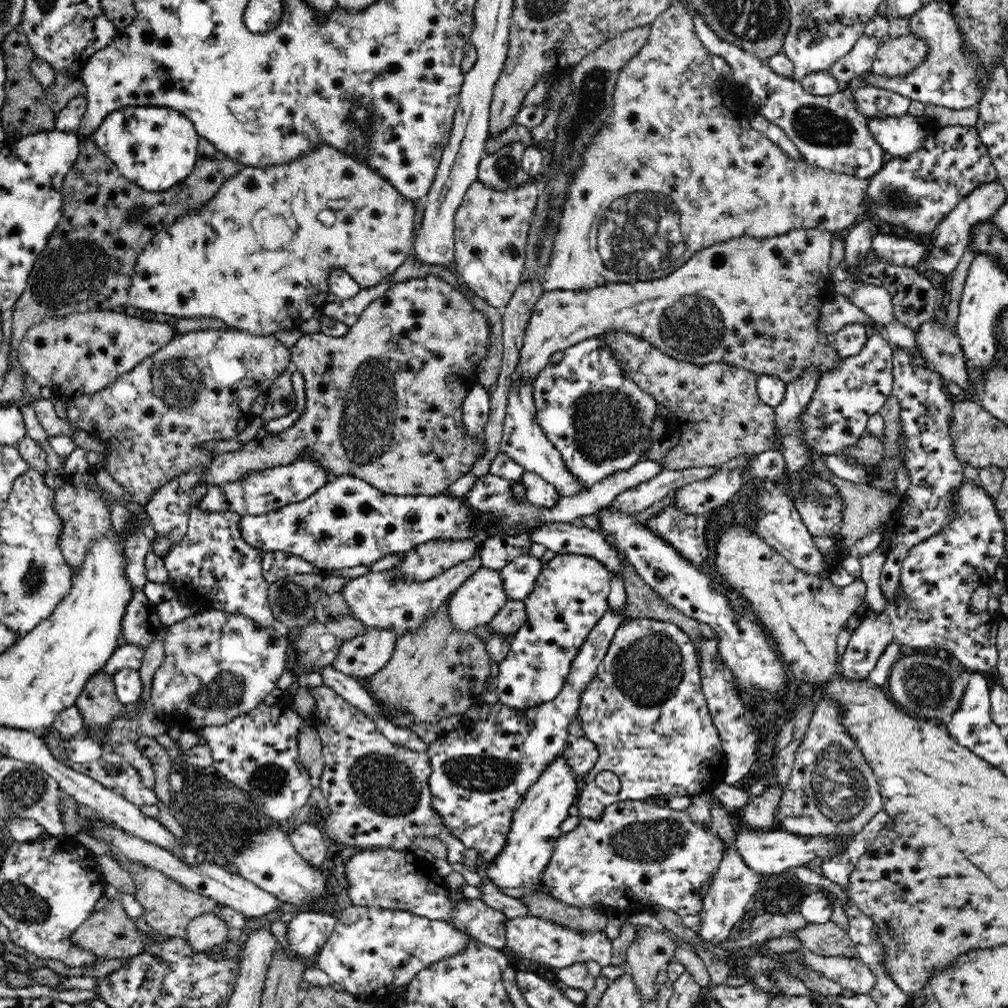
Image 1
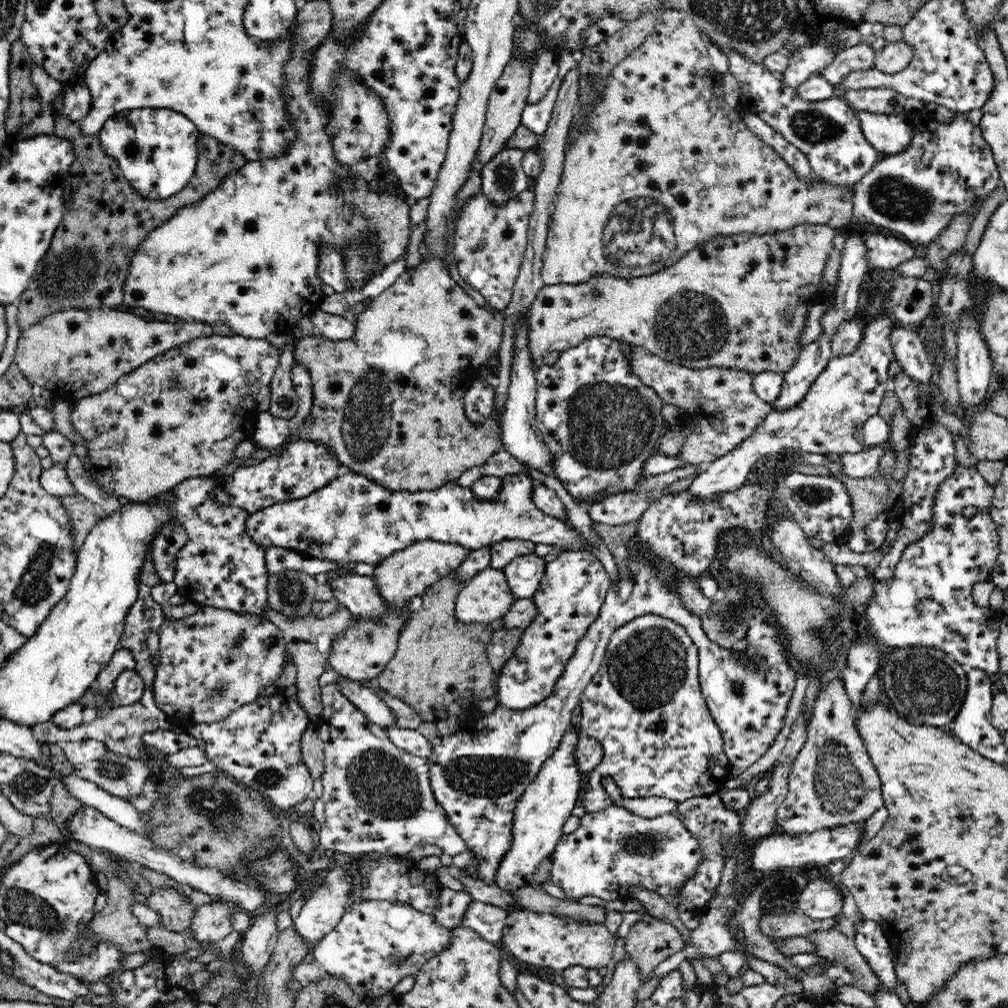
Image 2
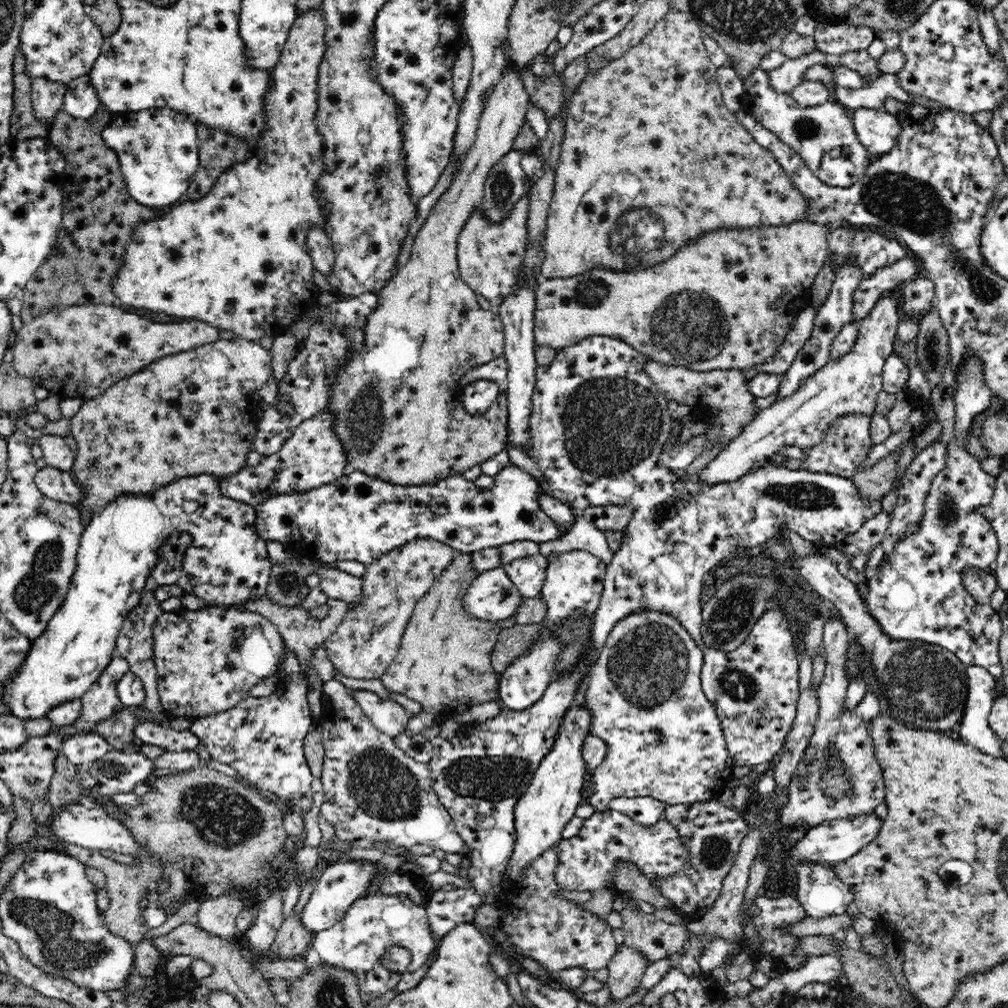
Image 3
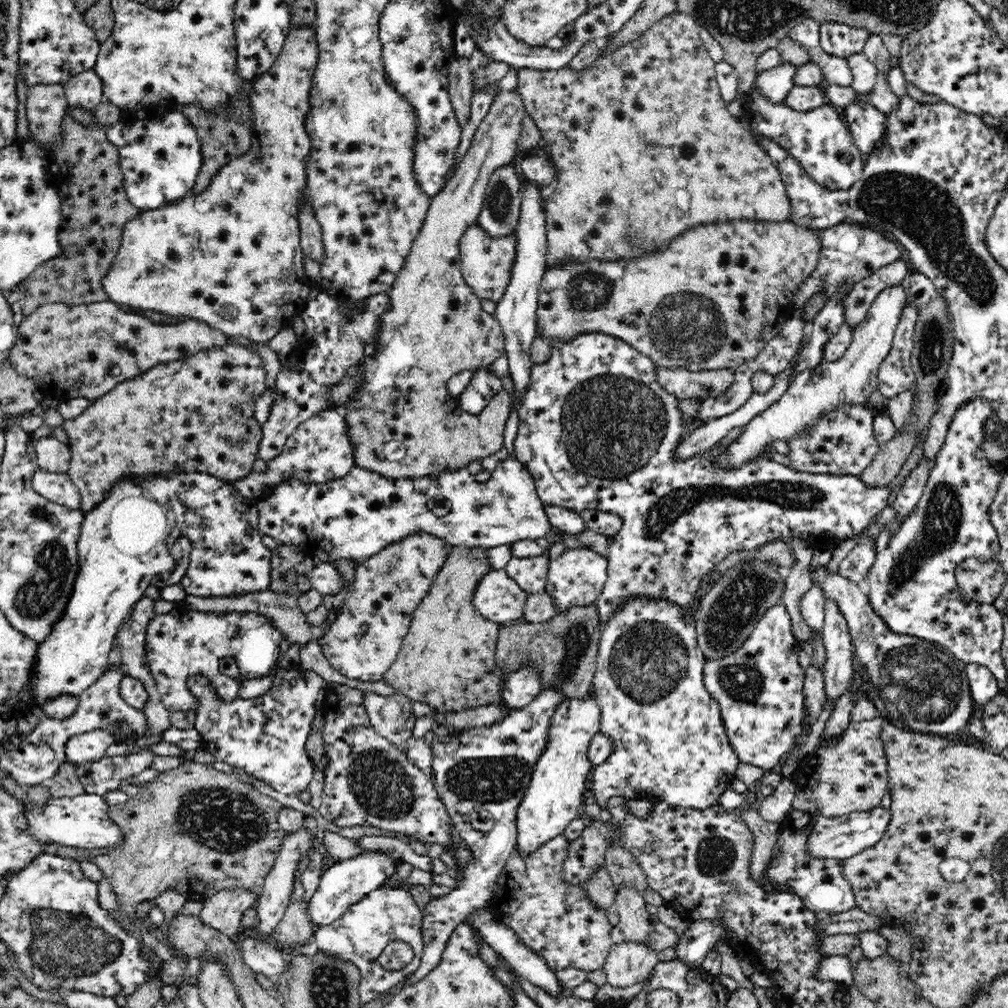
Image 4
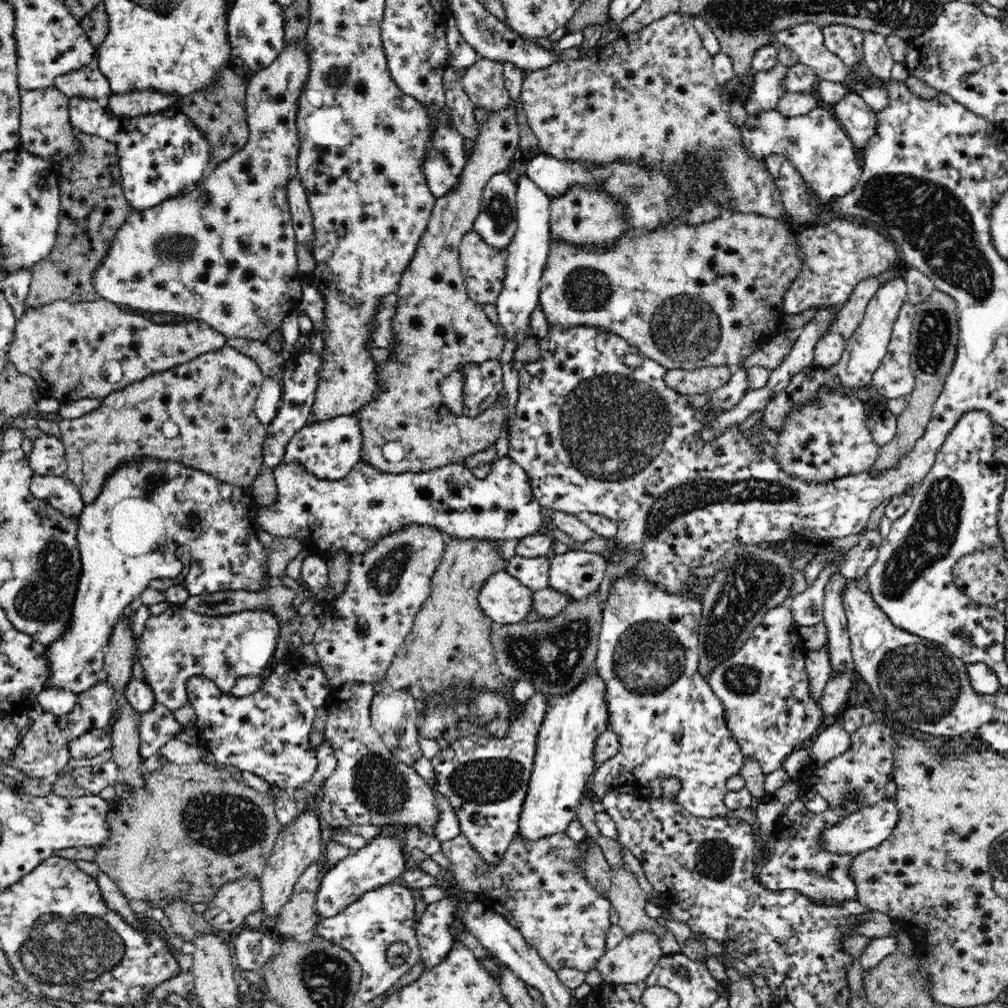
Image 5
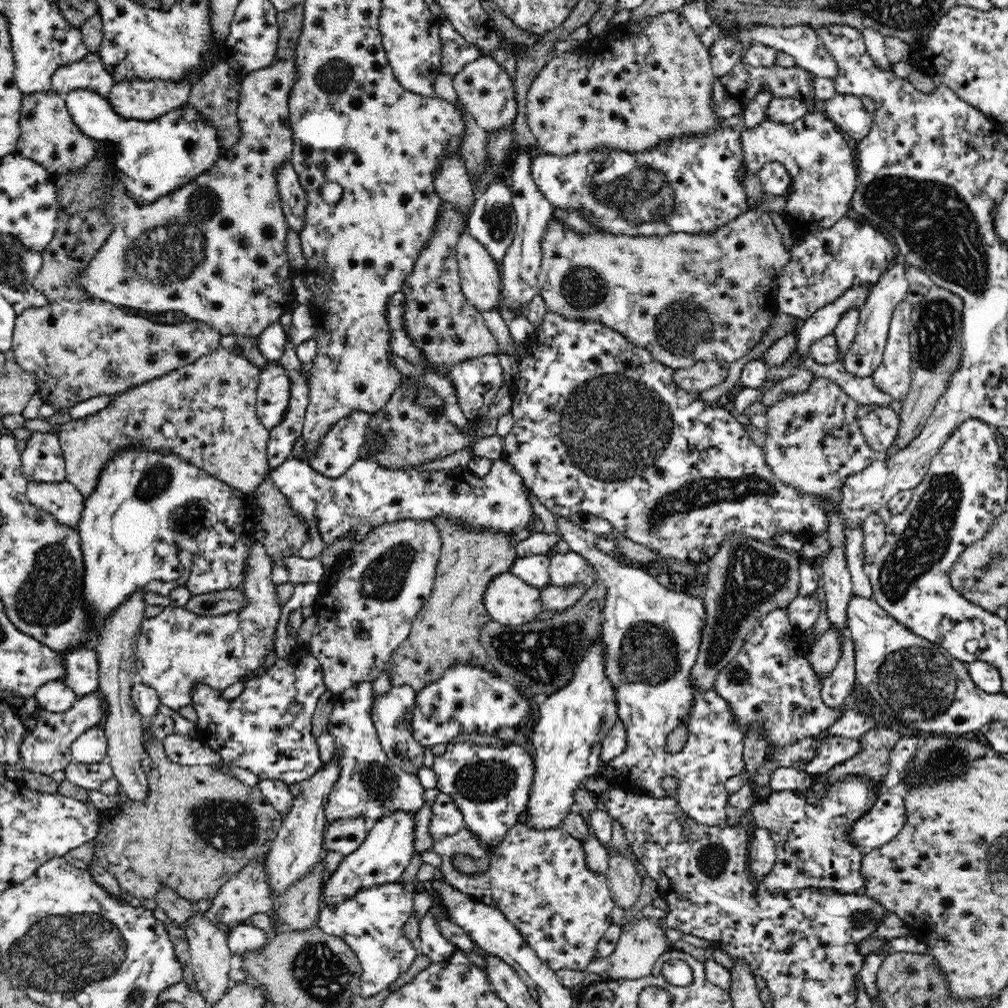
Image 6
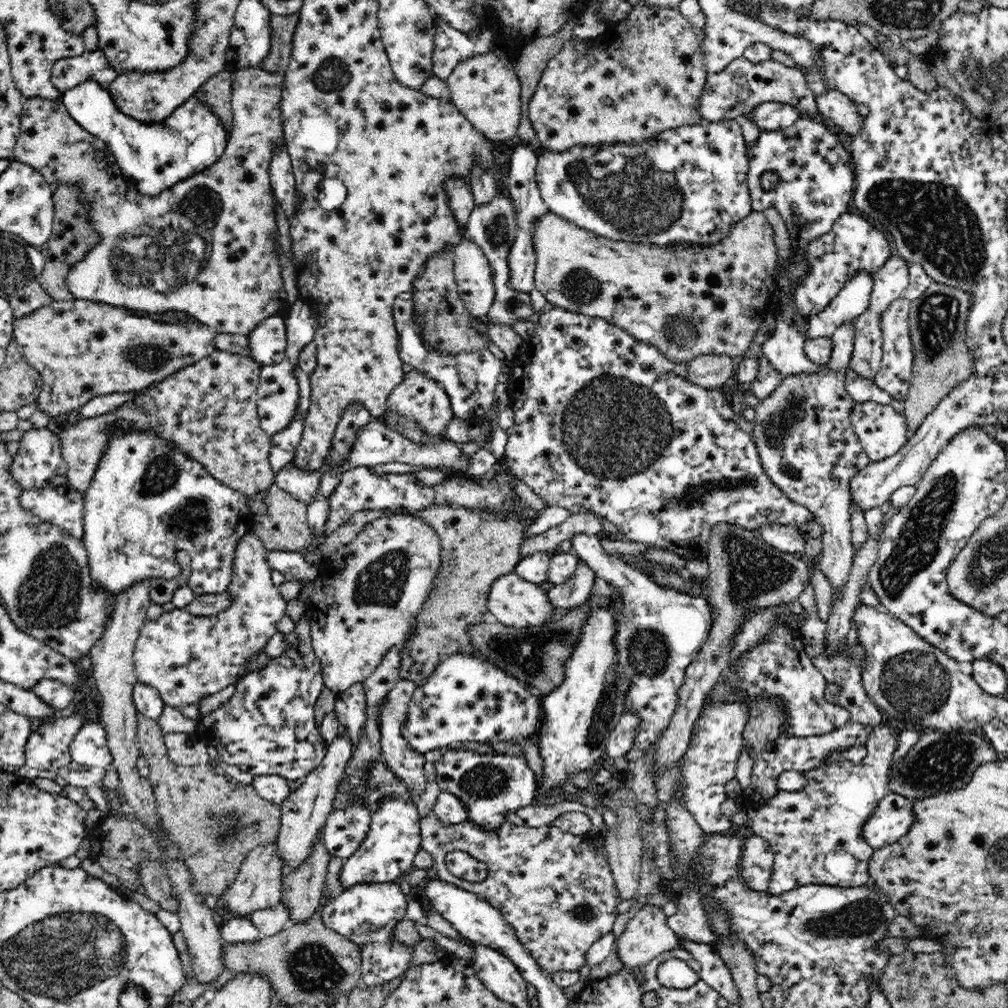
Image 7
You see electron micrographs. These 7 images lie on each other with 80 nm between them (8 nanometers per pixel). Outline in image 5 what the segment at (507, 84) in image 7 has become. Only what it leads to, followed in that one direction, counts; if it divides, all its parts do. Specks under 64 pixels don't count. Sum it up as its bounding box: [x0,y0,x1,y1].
[459,58,512,118]

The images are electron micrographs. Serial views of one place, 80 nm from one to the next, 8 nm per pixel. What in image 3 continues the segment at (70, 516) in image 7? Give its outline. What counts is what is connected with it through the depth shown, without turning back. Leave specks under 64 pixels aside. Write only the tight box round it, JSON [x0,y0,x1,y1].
[34,466,81,505]

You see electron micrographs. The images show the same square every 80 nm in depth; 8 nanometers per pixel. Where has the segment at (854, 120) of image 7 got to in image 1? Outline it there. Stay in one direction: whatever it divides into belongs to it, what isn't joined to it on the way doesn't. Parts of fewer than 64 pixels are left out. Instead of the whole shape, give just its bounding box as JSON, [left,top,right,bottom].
[866,114,929,156]

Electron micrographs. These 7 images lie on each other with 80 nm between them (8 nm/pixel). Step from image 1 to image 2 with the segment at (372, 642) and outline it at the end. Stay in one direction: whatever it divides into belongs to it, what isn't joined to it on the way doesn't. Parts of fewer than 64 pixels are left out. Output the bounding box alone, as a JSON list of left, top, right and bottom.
[329,541,470,682]

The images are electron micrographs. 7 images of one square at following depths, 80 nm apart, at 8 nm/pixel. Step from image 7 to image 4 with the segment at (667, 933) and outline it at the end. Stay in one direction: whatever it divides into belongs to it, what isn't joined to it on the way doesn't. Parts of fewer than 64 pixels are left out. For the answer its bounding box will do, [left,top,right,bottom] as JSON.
[602,942,660,988]

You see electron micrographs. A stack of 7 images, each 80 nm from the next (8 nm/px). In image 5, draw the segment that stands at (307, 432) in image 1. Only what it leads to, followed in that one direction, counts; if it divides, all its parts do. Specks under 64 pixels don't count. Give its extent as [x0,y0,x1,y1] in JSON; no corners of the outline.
[354,100,518,473]

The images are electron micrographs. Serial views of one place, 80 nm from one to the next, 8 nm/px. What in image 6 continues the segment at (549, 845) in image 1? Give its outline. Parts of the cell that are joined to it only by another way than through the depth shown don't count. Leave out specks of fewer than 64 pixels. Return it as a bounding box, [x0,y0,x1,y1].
[525,626,619,830]

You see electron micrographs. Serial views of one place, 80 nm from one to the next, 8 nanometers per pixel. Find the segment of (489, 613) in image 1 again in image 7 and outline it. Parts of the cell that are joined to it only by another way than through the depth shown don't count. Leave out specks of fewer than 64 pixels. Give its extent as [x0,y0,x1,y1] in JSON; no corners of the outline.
[487,572,554,629]

